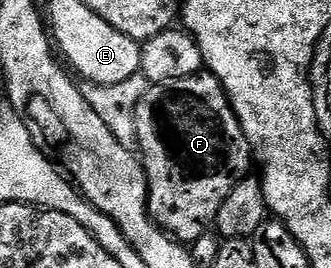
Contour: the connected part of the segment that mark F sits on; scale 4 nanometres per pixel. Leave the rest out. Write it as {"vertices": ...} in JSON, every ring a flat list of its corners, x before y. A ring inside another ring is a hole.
{"vertices":[[202,72,200,74,192,74,191,76,183,76,183,80,167,80,166,82,150,85,149,91,142,96,141,103,137,106,136,114,133,115,133,125,135,127,135,135,137,134,137,142,141,145,139,154,144,161,145,175,149,181,149,212,153,221,166,234,173,235,182,244,197,242,216,223,217,213,223,208,223,202,227,200,227,196,231,196,231,192,244,178,250,177,251,170,249,170,249,165,252,167,255,162,253,152,249,148,247,136,231,108,229,97,225,94,223,84,214,74]]}

